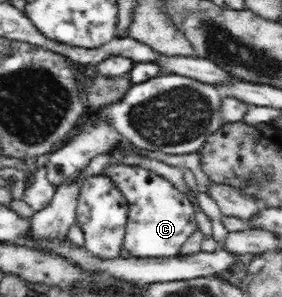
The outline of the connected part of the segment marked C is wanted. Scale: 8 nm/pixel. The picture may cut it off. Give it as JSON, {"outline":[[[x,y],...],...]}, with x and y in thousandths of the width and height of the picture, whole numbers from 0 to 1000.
{"outline":[[[394,556],[372,589],[397,603],[454,684],[454,741],[436,828],[472,865],[635,862],[642,828],[699,778],[691,697],[635,650],[592,603],[521,576],[507,562]]]}

